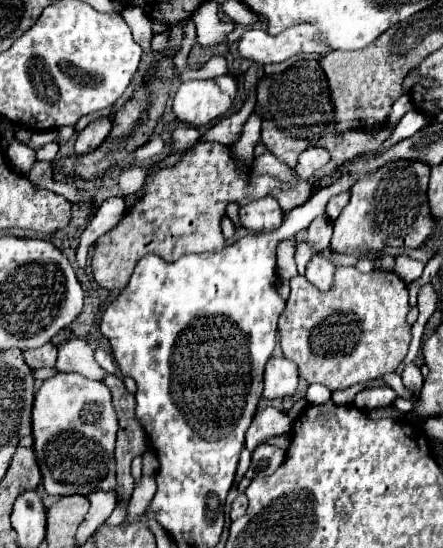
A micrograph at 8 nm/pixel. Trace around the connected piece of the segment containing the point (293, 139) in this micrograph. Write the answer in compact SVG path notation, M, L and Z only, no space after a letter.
M298 60L282 74L260 78L254 112L262 120L262 138L260 138L262 144L270 150L274 158L284 162L286 166L294 166L300 152L304 152L310 146L322 146L332 154L330 168L326 168L326 172L322 172L318 180L322 180L324 176L330 176L334 168L350 162L352 158L378 150L394 130L394 124L388 124L376 134L356 130L356 132L346 132L344 136L338 136L334 132L334 108L330 104L328 80L318 60Z

